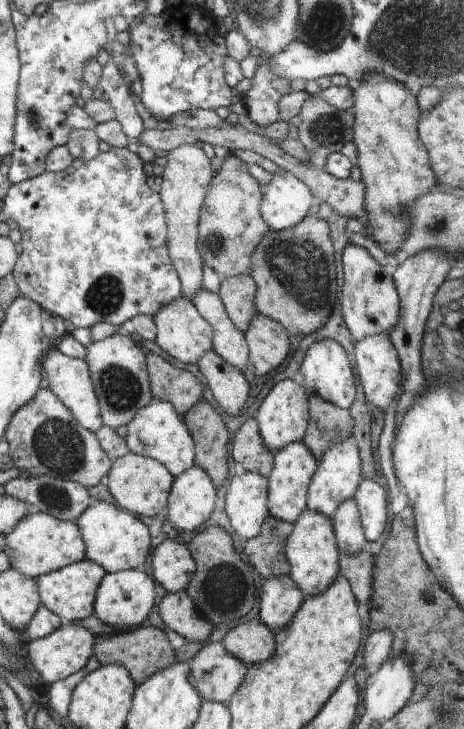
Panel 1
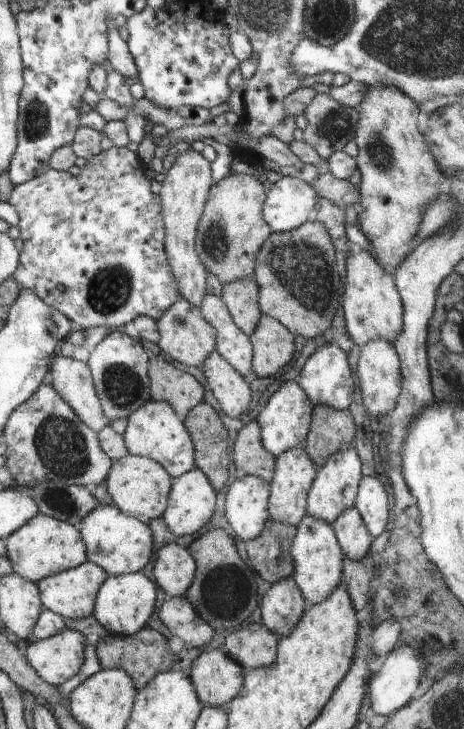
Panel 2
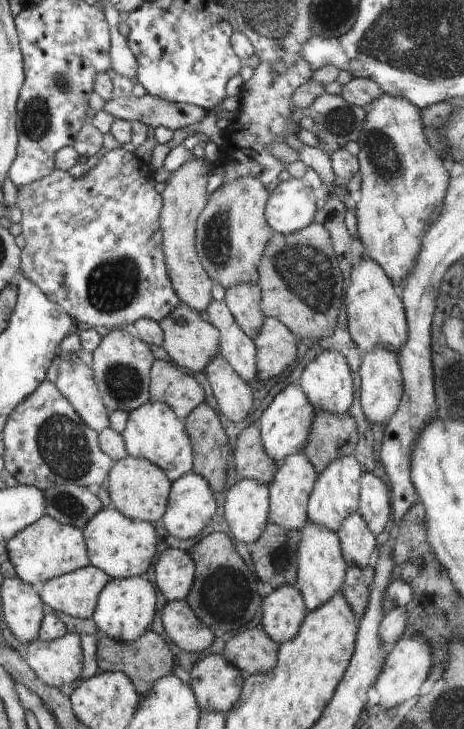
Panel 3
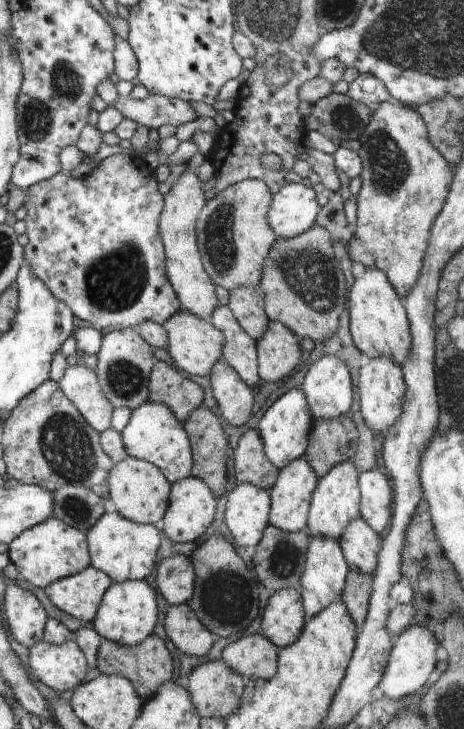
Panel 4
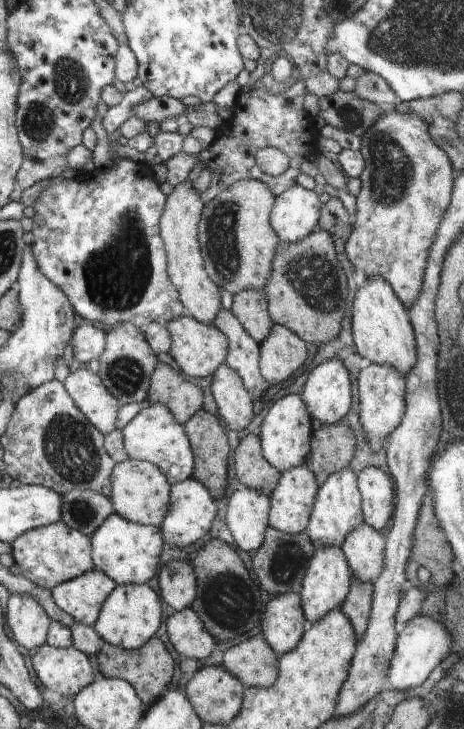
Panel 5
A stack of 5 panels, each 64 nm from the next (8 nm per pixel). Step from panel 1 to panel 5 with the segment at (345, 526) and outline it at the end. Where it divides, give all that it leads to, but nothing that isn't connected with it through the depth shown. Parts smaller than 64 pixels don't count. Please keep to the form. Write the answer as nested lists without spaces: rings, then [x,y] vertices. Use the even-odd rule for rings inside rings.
[[[362,522],[344,538],[340,548],[351,575],[372,584],[378,579],[383,570],[384,532],[378,532]]]

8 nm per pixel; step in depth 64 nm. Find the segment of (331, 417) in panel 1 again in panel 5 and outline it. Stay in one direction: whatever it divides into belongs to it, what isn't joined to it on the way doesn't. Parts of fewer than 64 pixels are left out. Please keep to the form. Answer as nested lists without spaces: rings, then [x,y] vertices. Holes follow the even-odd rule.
[[[346,418],[332,425],[316,425],[311,435],[310,451],[305,466],[315,475],[317,484],[320,486],[330,477],[331,473],[348,467],[355,454],[356,438]]]

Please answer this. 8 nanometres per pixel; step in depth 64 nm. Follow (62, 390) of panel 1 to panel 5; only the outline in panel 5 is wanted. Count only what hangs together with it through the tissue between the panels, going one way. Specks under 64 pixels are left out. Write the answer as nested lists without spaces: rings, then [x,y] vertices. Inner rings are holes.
[[[85,365],[75,366],[64,383],[62,383],[66,393],[74,402],[74,405],[84,414],[84,417],[96,428],[102,435],[110,433],[116,429],[117,411],[120,408],[118,402],[106,391],[102,385],[98,373],[92,373],[87,370]]]

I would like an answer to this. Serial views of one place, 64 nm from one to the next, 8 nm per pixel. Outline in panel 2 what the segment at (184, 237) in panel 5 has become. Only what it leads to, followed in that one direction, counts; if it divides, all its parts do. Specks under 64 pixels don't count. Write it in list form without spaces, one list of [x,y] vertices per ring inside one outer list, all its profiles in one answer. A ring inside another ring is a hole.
[[[182,148],[170,170],[165,171],[166,178],[160,188],[162,217],[165,225],[165,254],[168,258],[179,294],[193,306],[200,307],[206,296],[207,270],[198,259],[195,239],[197,227],[212,187],[211,162],[192,148]]]

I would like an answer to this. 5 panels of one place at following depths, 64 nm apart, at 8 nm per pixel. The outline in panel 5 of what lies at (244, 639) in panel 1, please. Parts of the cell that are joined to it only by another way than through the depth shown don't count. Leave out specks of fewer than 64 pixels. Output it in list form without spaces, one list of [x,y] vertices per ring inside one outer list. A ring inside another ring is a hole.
[[[257,635],[226,650],[222,666],[244,686],[268,689],[277,680],[279,658],[266,640]]]

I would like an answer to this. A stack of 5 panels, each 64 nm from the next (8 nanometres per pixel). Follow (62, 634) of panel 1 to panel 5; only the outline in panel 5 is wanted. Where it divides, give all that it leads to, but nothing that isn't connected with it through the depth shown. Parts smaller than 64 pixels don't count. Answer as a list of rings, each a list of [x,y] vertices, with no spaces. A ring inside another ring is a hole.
[[[42,644],[32,653],[34,672],[51,696],[74,697],[93,680],[89,657],[72,644],[69,648],[53,648]]]

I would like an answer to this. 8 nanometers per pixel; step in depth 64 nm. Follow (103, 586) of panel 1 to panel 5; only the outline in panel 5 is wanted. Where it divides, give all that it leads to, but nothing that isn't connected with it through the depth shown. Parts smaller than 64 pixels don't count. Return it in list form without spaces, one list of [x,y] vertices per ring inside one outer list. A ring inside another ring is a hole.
[[[122,584],[117,585],[102,604],[93,628],[106,643],[127,650],[137,650],[156,636],[161,616],[158,594],[148,584]]]

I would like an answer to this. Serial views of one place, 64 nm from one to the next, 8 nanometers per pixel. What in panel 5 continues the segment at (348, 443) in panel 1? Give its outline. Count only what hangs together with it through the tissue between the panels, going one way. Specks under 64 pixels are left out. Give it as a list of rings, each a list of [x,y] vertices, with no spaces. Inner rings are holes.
[[[348,467],[330,474],[320,485],[309,517],[307,534],[316,547],[341,547],[344,538],[362,524],[361,495],[357,484],[357,475]]]

